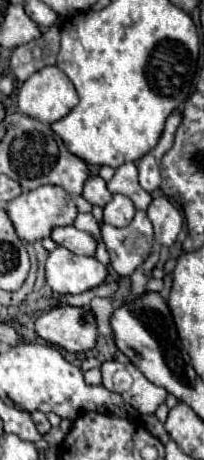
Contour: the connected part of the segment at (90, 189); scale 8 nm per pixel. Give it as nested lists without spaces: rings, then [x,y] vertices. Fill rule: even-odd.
[[[91,176],[91,178],[85,182],[83,198],[89,200],[91,204],[105,206],[105,204],[113,198],[113,194],[107,190],[107,182],[105,182],[101,176]]]

